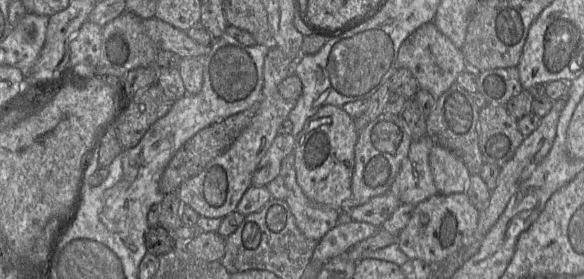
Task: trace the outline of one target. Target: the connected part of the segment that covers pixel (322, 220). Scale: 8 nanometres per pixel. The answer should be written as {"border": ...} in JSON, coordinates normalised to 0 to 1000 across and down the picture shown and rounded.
{"border":[[[502,545],[486,566],[478,627],[493,677],[488,717],[505,778],[509,814],[526,853],[546,864],[577,806],[582,756],[541,728],[521,695],[509,652]]]}

